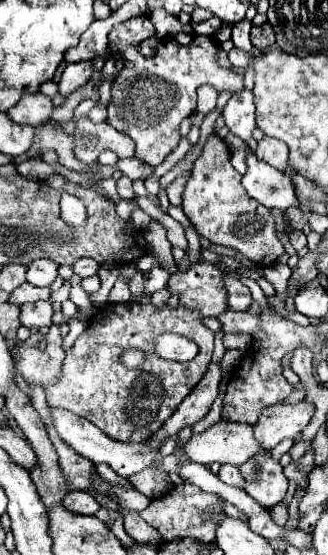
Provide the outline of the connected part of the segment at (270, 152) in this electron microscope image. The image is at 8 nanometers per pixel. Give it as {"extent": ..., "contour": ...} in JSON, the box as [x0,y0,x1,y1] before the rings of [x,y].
{"extent":[256,136,288,172],"contour":[[[264,136],[256,146],[256,156],[276,170],[284,172],[288,168],[288,146],[284,146],[284,142],[280,140]]]}

